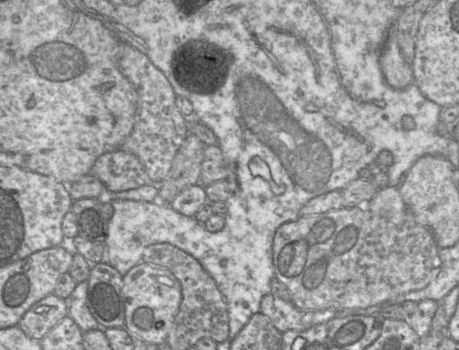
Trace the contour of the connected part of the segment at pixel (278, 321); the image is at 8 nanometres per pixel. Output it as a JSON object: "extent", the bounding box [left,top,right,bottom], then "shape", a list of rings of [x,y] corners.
{"extent":[260,293,337,331],"shape":[[[273,293],[267,294],[261,300],[260,312],[266,315],[280,331],[303,331],[313,325],[325,323],[337,316],[333,310],[303,311],[291,301],[283,300]]]}

